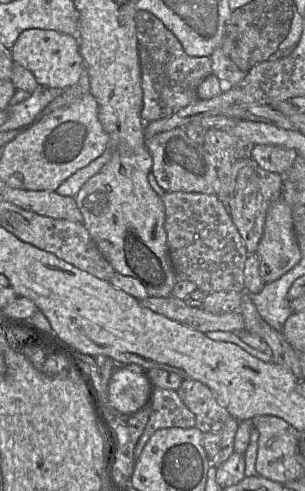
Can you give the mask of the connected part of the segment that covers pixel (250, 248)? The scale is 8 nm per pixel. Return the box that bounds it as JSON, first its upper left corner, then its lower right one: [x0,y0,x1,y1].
[227,159,284,254]

